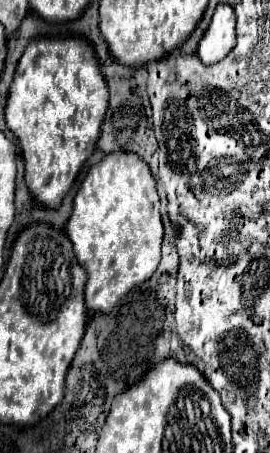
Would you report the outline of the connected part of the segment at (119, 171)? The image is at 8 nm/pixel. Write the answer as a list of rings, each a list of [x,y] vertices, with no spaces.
[[[113,152],[87,172],[73,204],[65,234],[87,270],[85,302],[91,312],[111,312],[113,304],[153,276],[161,260],[163,224],[159,196],[149,166],[135,154]]]

